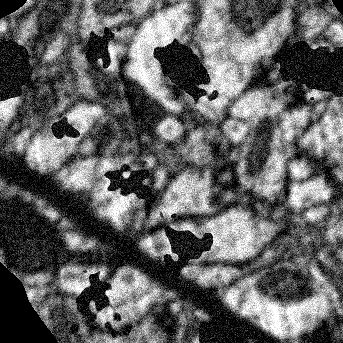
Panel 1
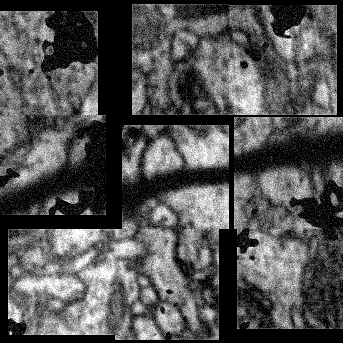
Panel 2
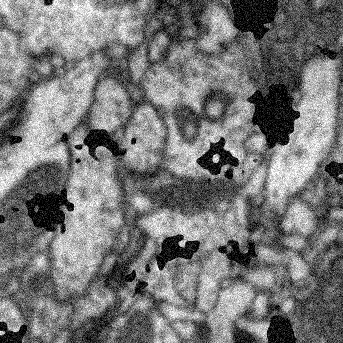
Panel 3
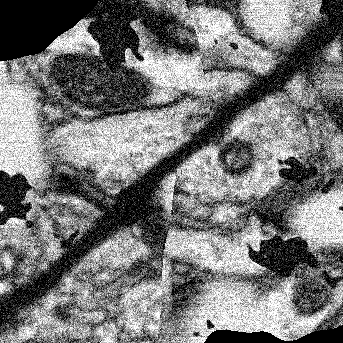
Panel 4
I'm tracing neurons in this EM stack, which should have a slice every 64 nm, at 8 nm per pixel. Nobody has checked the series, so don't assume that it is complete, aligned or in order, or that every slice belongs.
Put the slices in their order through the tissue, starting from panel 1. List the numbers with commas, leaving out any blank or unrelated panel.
1, 2, 4, 3

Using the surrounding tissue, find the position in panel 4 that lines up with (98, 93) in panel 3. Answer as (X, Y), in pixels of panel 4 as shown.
(238, 72)

